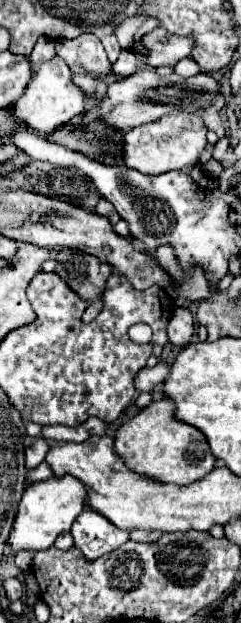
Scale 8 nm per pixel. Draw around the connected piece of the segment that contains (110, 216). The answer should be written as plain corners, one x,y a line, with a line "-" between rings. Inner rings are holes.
99,200
99,204
97,204
95,210
97,210
99,216
105,216
111,224
119,222
119,214
115,214
115,208
111,206
111,202
107,202
107,200

